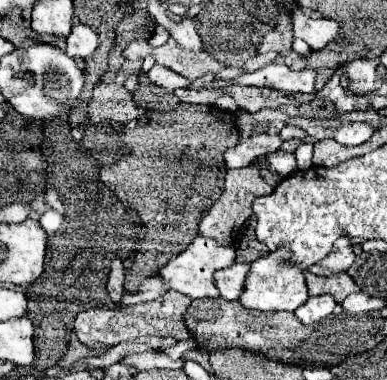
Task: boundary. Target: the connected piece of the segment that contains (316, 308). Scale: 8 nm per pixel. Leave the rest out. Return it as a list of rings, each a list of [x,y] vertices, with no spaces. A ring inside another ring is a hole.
[[[318,295],[318,297],[308,297],[308,301],[294,311],[294,315],[298,315],[298,319],[304,325],[308,325],[328,317],[334,307],[336,307],[336,301],[330,295]]]

